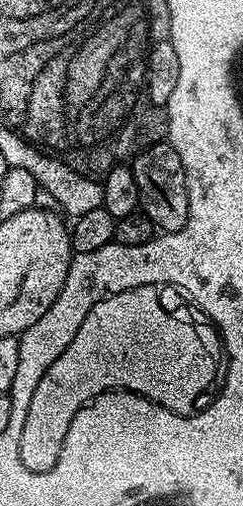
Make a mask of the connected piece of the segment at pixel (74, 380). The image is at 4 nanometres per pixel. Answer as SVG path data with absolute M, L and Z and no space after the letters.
M143 283L140 287L120 289L116 295L104 297L78 323L76 336L72 343L68 343L68 347L64 347L60 359L46 367L40 384L32 391L32 403L28 403L28 415L24 415L24 427L20 431L20 463L28 467L30 473L46 473L54 466L56 459L62 456L64 435L68 435L72 419L102 393L138 393L181 417L189 417L195 412L197 405L194 404L213 383L214 376L217 373L219 376L220 361L218 365L205 339L188 322L173 317L162 306L154 289L157 288L153 284Z

